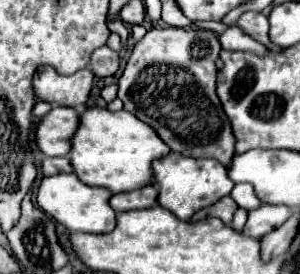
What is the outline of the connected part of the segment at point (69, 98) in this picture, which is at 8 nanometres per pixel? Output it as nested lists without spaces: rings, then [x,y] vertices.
[[[40,67],[34,73],[32,85],[38,93],[38,99],[54,105],[76,107],[88,101],[94,85],[94,75],[90,69],[80,69],[74,75],[60,75],[52,67]]]

